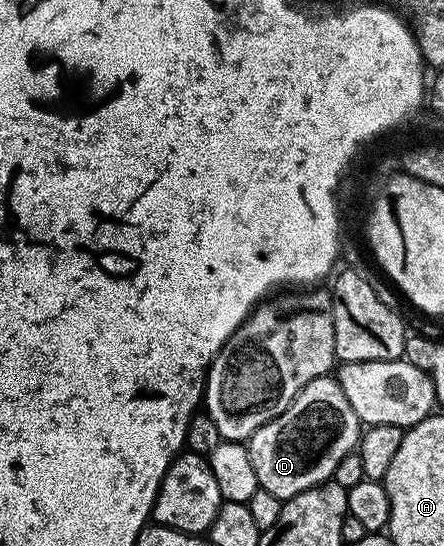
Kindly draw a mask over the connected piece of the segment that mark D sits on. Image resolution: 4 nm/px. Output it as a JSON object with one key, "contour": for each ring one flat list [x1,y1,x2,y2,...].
{"contour":[[325,376,310,380,310,384,298,392,290,408,286,408,282,416,262,424,246,445,260,489,287,500,320,482,329,481,340,461,357,449,361,433,360,417,350,408,346,392,342,392,335,377]]}

